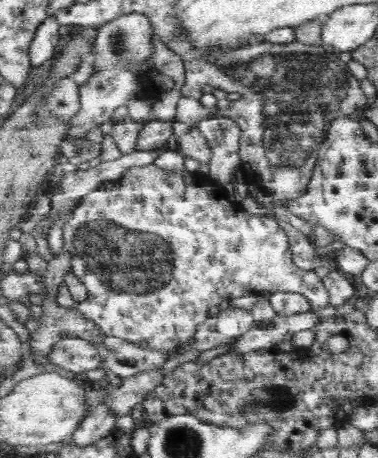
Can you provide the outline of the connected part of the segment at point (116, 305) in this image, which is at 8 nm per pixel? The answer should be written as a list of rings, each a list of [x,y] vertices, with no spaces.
[[[148,164],[138,168],[128,168],[119,179],[104,182],[100,188],[84,195],[74,210],[74,218],[64,226],[63,247],[72,253],[72,272],[83,282],[87,288],[87,299],[74,305],[73,310],[94,322],[105,337],[115,336],[126,340],[140,348],[156,352],[170,352],[178,355],[183,347],[192,347],[194,334],[198,325],[205,321],[211,306],[218,306],[222,300],[231,300],[239,296],[258,294],[259,292],[295,292],[304,295],[311,304],[311,308],[324,308],[327,306],[328,293],[322,279],[312,270],[301,270],[292,258],[287,232],[280,228],[276,218],[250,214],[243,209],[241,202],[226,200],[210,196],[204,186],[194,184],[196,178],[192,173],[184,171],[168,172],[156,164]]]

